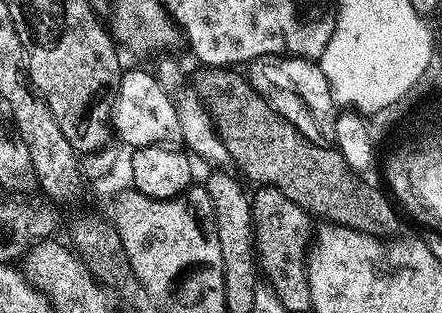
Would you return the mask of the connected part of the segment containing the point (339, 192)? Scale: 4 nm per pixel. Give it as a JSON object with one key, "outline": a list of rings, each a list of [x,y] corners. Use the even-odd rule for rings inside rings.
{"outline":[[[203,67],[198,70],[199,85],[197,92],[203,99],[204,105],[211,112],[212,120],[219,130],[219,137],[231,156],[230,164],[236,165],[256,186],[277,187],[285,199],[293,199],[297,207],[301,207],[312,218],[325,221],[328,226],[339,226],[352,229],[358,233],[368,233],[370,237],[391,239],[396,234],[391,230],[391,216],[396,212],[396,206],[387,202],[383,193],[378,193],[371,185],[358,181],[338,152],[326,149],[323,145],[314,145],[313,140],[303,136],[294,125],[280,118],[266,103],[251,89],[248,80],[238,77],[238,72],[227,67]]]}

